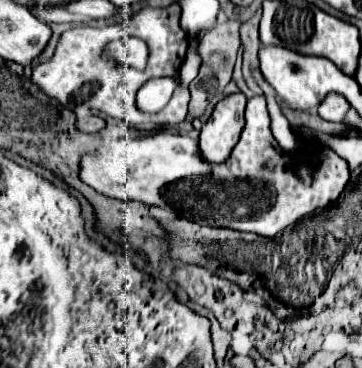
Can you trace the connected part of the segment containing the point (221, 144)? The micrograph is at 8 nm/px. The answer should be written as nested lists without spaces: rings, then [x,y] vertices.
[[[235,93],[235,95],[229,95],[225,99],[221,99],[211,115],[211,119],[203,125],[201,129],[201,135],[199,135],[199,153],[201,157],[207,161],[207,163],[225,163],[233,151],[233,147],[237,145],[239,141],[239,135],[241,135],[241,129],[245,125],[245,95],[243,93]]]

